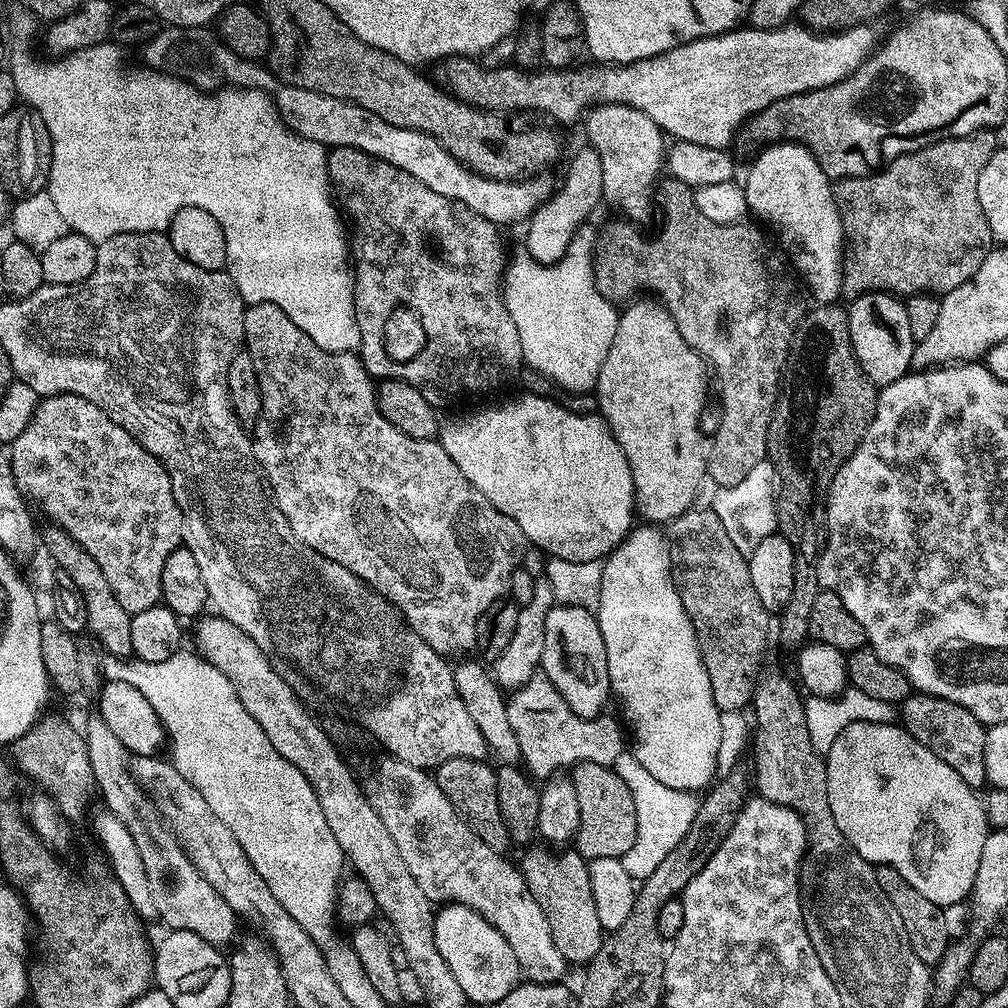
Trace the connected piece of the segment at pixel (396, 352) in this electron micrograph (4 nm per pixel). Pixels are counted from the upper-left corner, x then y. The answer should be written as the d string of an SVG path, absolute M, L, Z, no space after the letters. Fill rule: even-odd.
M333 148L326 156L326 171L328 173L328 182L330 185L331 195L334 197L335 203L338 205L339 211L344 212L352 219L352 236L350 232L350 244L356 247L356 260L354 256L354 279L352 282L352 315L356 317L358 322L358 330L360 331L360 347L358 355L364 361L364 368L368 375L373 378L383 378L385 380L405 380L410 386L414 386L422 394L422 398L426 398L426 402L430 402L434 406L440 404L448 404L451 400L459 398L463 392L492 392L495 388L500 388L508 379L515 377L521 371L524 364L524 355L522 354L522 342L518 338L518 326L514 326L514 318L510 318L510 310L504 304L504 290L502 287L502 264L500 268L500 232L501 229L495 224L491 224L486 218L482 218L482 214L474 214L474 210L470 210L466 206L462 206L457 200L450 198L442 198L442 194L434 194L434 190L430 190L430 186L422 186L422 182L418 182L418 178L414 178L410 174L406 174L406 170L398 170L398 166L390 166L390 162L382 162L378 158L374 158L370 154L366 154L357 148Z

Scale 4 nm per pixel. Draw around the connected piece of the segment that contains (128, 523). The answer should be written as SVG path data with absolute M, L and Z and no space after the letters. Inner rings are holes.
M58 394L43 397L37 404L34 418L10 445L10 463L20 495L25 501L33 500L57 529L67 532L98 562L122 610L135 614L161 603L162 566L166 566L166 558L170 558L173 550L181 547L184 534L184 515L174 498L163 462L94 406L94 402L74 394Z

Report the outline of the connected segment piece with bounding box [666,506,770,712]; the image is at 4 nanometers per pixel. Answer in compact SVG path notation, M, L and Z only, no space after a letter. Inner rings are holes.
M700 507L689 508L667 525L672 584L676 587L678 598L682 598L682 606L694 626L698 650L706 666L706 674L710 678L714 702L720 707L721 712L740 712L744 707L747 709L751 705L752 693L756 690L756 666L764 647L768 644L770 613L762 606L762 598L758 598L750 582L748 557L739 552L734 542L730 542L730 534L726 534L718 514L714 514L711 507Z

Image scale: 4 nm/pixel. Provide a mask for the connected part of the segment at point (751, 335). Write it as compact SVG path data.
M668 178L665 181L664 221L660 224L660 233L657 236L643 236L628 220L608 220L601 228L598 228L596 241L592 244L594 282L598 286L598 294L602 294L607 300L613 302L619 302L619 300L624 300L623 302L631 301L636 294L634 292L638 291L639 288L650 288L654 291L651 293L654 293L659 298L660 302L674 318L674 322L678 326L678 334L682 334L682 338L686 338L689 346L699 356L704 357L705 361L710 365L711 371L714 373L715 383L716 380L720 383L720 425L717 426L716 437L710 440L710 447L706 452L706 476L709 481L713 480L713 485L716 486L737 484L742 482L742 478L746 478L746 474L750 474L750 470L754 470L754 466L758 466L758 462L762 462L768 455L768 431L772 421L772 411L776 409L776 401L782 391L782 373L785 371L788 363L788 348L792 344L792 334L796 330L796 325L802 319L802 307L800 308L800 300L796 297L796 288L792 285L793 277L790 275L785 261L778 255L775 247L772 249L768 245L767 238L754 225L748 224L749 222L741 222L739 224L710 222L710 218L704 217L702 210L698 210L698 206L694 206L693 189L680 180Z

